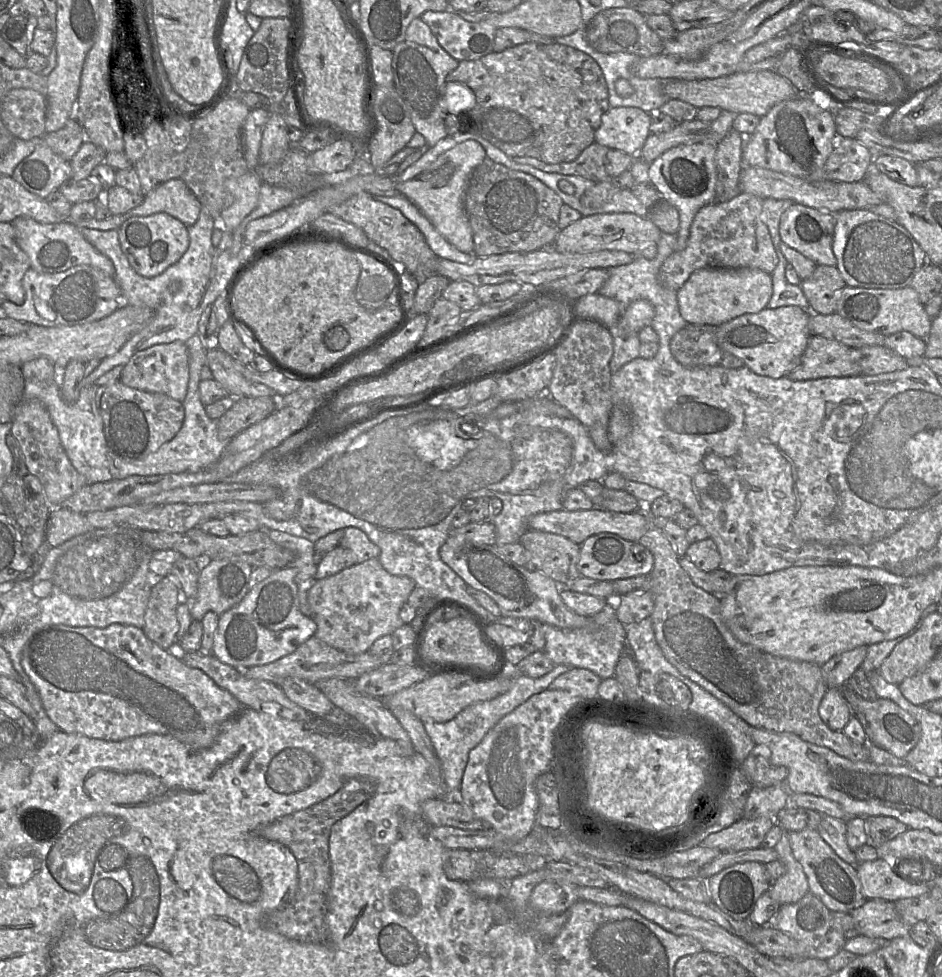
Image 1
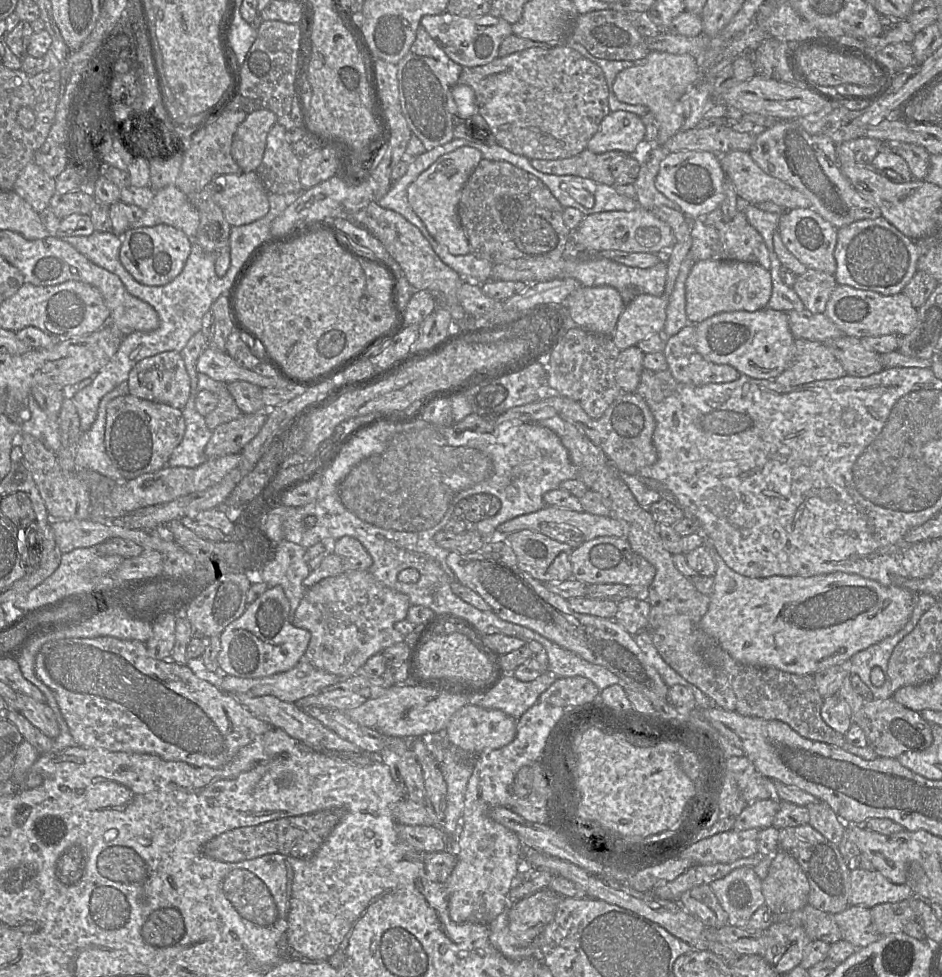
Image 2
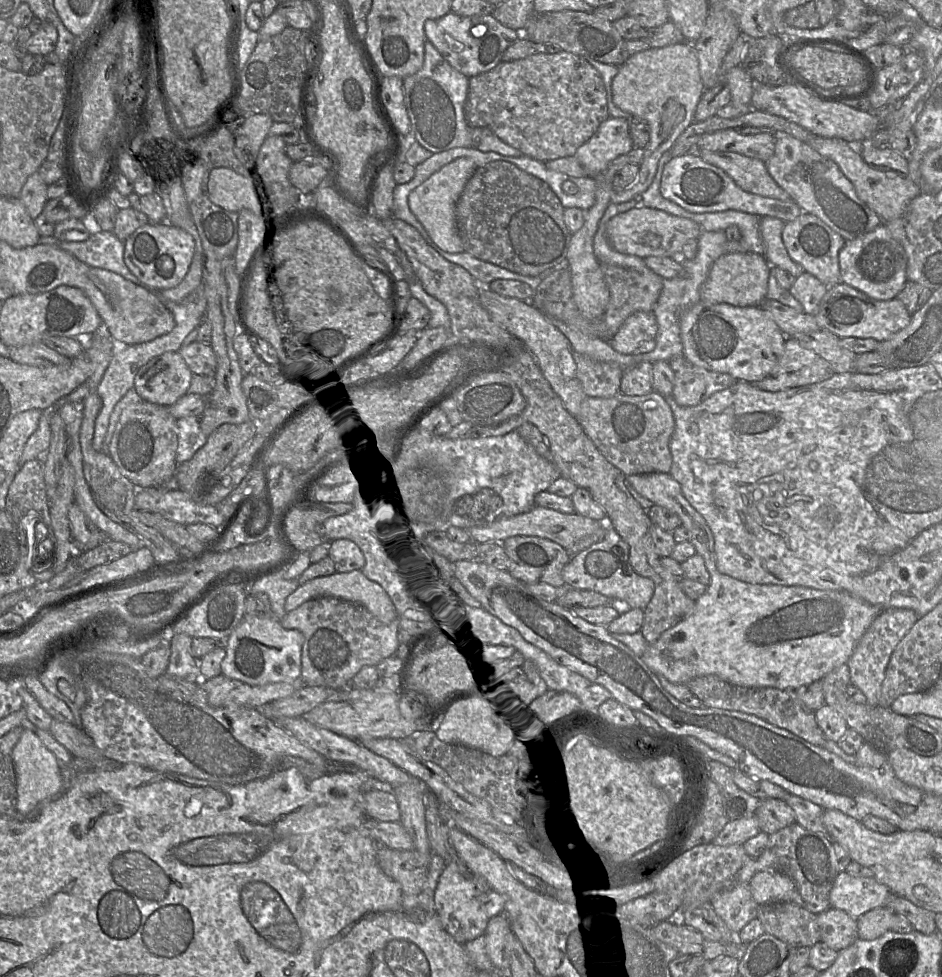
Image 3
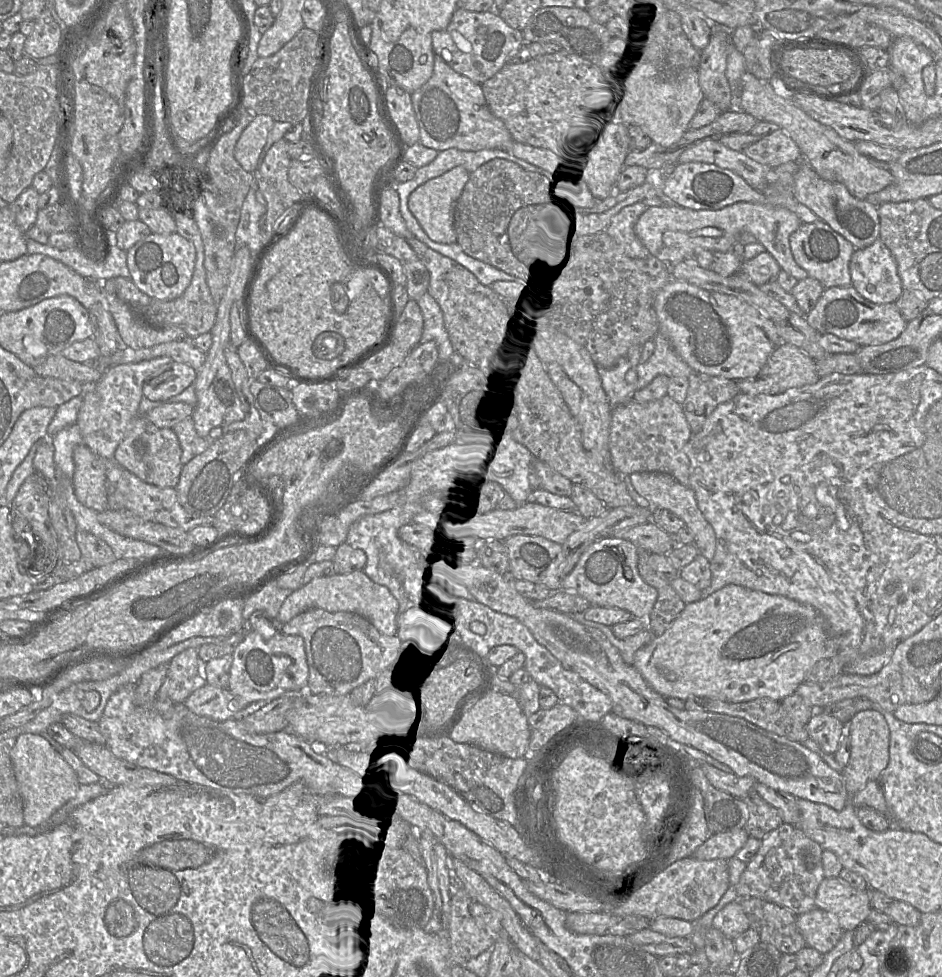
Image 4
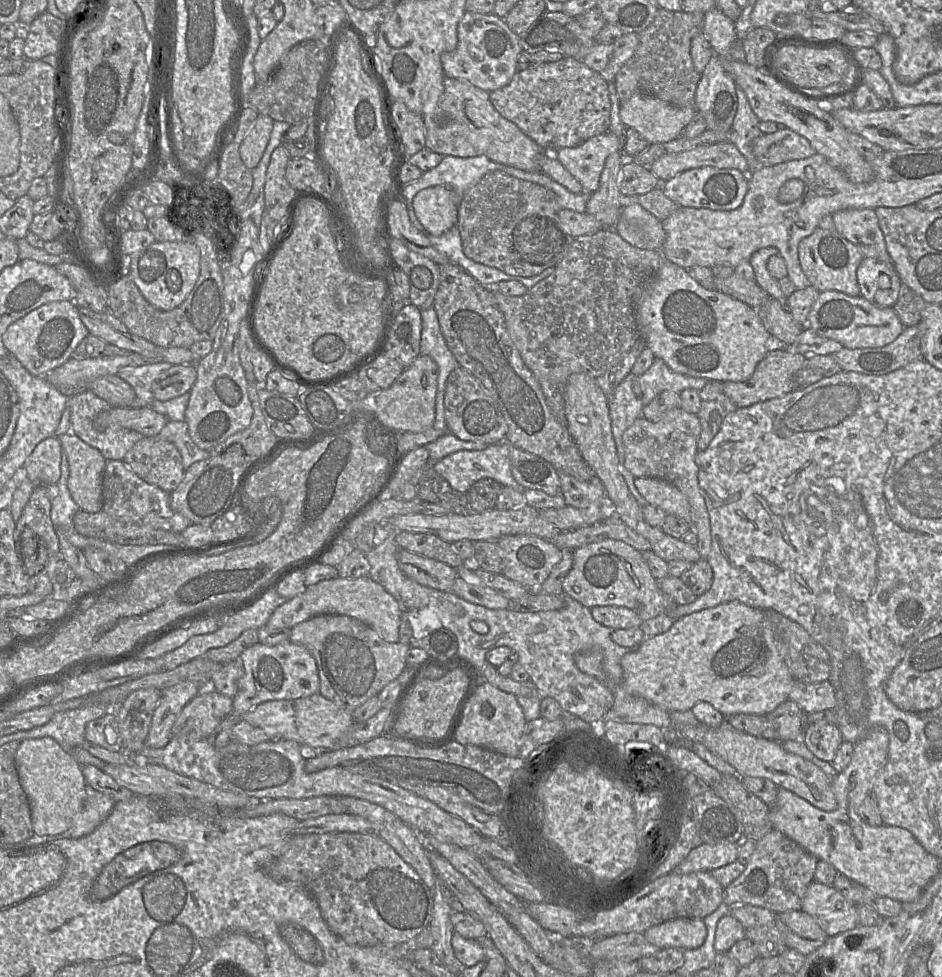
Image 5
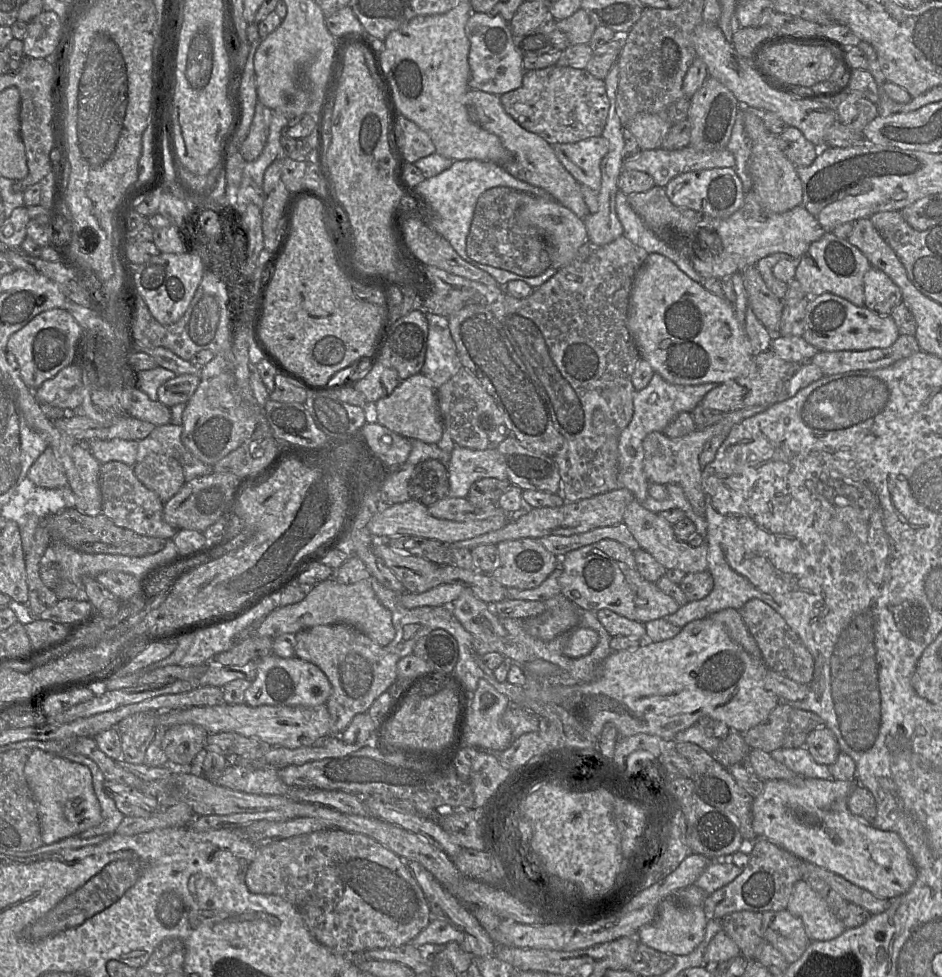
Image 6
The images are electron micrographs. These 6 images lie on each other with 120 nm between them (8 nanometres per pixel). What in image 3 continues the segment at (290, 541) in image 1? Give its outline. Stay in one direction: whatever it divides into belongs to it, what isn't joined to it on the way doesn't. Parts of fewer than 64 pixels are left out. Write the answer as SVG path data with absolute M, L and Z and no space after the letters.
M282 572L266 576L248 587L249 594L265 593L268 595L273 616L282 620L287 614L285 602L289 595L300 586L298 579L287 580Z

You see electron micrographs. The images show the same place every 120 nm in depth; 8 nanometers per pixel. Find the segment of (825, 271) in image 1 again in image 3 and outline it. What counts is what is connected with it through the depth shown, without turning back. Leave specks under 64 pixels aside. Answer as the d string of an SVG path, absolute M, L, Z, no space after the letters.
M805 271L799 277L796 277L789 291L800 302L805 313L815 316L828 288L814 275Z

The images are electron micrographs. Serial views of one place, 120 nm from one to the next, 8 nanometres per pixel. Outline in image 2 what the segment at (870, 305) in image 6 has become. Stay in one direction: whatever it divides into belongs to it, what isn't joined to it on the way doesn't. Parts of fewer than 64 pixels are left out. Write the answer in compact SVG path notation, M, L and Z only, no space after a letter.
M881 216L839 228L834 256L837 261L834 276L838 284L889 296L901 293L918 271L920 247Z

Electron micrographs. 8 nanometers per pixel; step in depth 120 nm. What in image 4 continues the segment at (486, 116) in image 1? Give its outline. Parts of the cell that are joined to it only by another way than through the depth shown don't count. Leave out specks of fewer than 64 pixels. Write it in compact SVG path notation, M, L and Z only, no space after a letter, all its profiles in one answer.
M565 50L537 56L521 64L505 64L493 77L481 84L494 116L502 120L513 140L541 148L564 158L567 152L583 145L614 118L614 108L602 76L602 70L592 62Z

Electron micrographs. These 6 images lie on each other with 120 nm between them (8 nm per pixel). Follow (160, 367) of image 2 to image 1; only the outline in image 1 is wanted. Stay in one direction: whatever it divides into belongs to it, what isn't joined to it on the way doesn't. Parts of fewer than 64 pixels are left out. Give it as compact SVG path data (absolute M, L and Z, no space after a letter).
M185 342L157 344L136 352L123 367L120 381L128 387L165 394L176 401L183 402L189 382L188 349Z

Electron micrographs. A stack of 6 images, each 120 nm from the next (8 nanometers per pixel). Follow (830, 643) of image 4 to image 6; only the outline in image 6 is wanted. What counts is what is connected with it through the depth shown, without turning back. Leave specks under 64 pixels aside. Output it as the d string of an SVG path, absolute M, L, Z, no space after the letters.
M709 617L689 622L681 628L681 631L675 637L671 639L664 640L662 642L650 642L645 640L634 650L612 652L610 656L598 665L598 677L589 683L576 683L566 671L543 659L534 659L525 663L522 666L522 670L526 676L526 682L522 686L524 690L524 700L522 704L519 704L520 706L536 713L540 717L542 716L542 708L544 708L544 706L547 706L548 704L559 705L566 709L569 713L573 714L582 727L597 738L607 723L613 723L618 730L620 737L628 737L643 733L659 736L665 741L673 741L679 732L697 724L698 720L704 716L725 723L730 730L745 733L749 729L762 723L780 702L780 699L776 694L765 689L764 677L768 671L768 667L765 665L763 659L757 659L748 654L739 644L729 637L722 625L711 620Z

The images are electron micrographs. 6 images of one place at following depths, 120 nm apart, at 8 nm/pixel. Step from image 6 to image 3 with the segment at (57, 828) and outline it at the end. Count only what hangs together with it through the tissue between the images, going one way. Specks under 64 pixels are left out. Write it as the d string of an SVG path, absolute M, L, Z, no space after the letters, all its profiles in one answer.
M24 729L13 748L12 760L16 773L17 811L21 817L26 817L44 801L57 798L64 791L62 769L58 758L31 729Z

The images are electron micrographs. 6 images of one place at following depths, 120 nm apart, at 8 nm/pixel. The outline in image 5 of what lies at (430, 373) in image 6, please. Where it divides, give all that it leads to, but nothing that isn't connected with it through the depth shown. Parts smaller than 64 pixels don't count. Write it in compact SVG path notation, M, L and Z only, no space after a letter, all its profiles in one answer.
M433 307L421 309L420 353L431 357L438 366L437 392L444 394L449 374L460 367L447 346Z

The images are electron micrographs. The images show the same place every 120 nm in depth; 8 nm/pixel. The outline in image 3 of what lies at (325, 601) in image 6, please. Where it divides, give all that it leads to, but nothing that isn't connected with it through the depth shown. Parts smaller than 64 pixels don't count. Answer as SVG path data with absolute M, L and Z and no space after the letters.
M361 570L348 573L334 573L330 576L314 578L289 595L285 602L285 611L289 613L303 603L321 597L333 597L364 606L383 624L390 624L398 618L396 608L386 591L378 583L368 579Z

